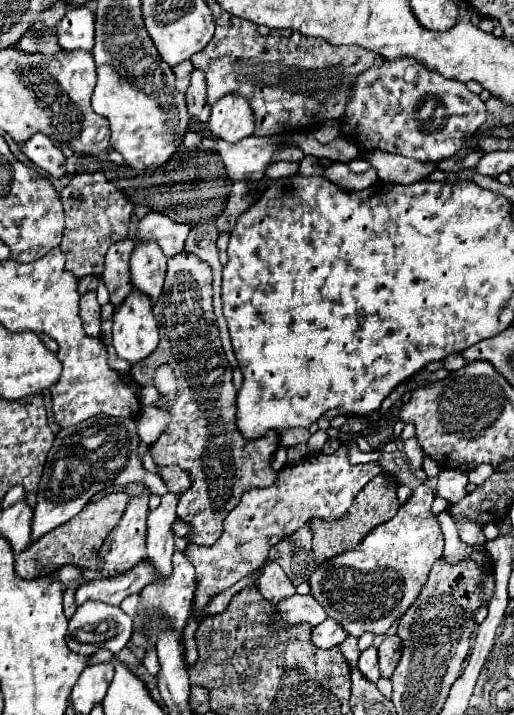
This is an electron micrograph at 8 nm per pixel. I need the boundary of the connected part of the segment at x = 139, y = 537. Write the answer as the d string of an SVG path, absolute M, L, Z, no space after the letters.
M145 486L144 491L140 495L130 497L130 501L126 505L126 511L124 511L124 515L120 519L120 523L116 525L116 529L112 529L112 533L106 537L106 541L104 541L104 545L100 549L100 555L104 559L102 571L84 571L86 581L108 577L108 575L120 573L120 571L128 571L138 561L146 559L146 533L144 533L144 529L146 529L146 517L148 517L148 511L150 511L148 506L150 494L149 489Z

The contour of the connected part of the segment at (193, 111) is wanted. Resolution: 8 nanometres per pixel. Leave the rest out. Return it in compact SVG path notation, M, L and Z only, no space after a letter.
M194 69L190 73L190 87L186 91L186 107L192 117L198 121L208 121L210 107L206 103L206 77L204 71Z

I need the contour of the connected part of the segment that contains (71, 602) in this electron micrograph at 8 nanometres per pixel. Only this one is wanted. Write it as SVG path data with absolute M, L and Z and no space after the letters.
M72 585L70 589L67 589L63 596L63 607L64 607L64 614L66 615L67 619L71 619L77 609L77 605L74 599L74 594L76 589L78 589L80 585Z

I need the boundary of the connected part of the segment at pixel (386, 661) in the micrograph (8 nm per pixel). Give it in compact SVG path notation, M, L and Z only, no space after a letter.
M398 635L386 637L380 647L378 647L378 661L380 661L380 673L382 677L390 677L394 671L394 665L400 659L400 649L402 649L402 641Z

